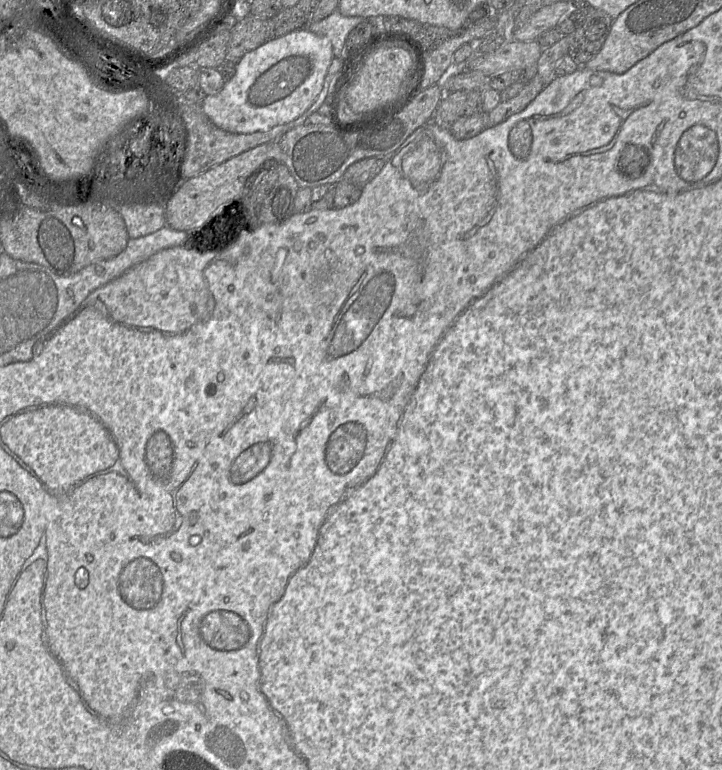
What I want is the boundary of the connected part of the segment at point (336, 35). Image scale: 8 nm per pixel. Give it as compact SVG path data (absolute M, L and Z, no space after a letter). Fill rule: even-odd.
M335 10L326 18L304 27L315 34L328 37L332 43L334 57L341 58L348 34L363 21L365 19L362 17L344 16Z

